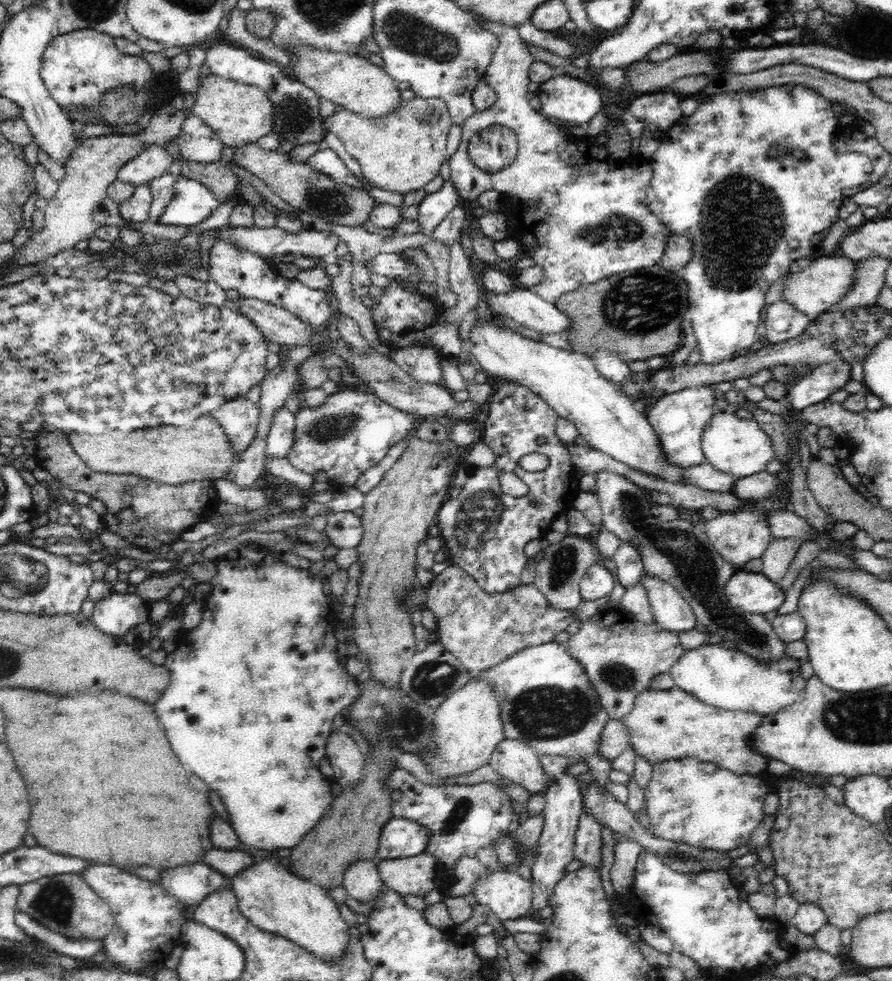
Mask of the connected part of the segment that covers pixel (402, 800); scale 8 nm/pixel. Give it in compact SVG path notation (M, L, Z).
M397 768L384 779L385 786L389 787L392 816L410 819L429 830L429 845L426 845L424 852L437 858L437 866L440 868L438 876L442 880L438 879L436 883L443 894L441 902L446 904L455 924L466 922L473 908L463 896L449 896L449 889L446 889L456 882L453 877L454 864L462 856L476 858L478 850L491 846L494 838L498 838L502 830L508 829L514 813L512 799L501 787L490 781L473 785L429 785L402 768Z

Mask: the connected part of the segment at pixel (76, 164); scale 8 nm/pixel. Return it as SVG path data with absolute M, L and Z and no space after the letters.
M167 104L155 110L150 124L137 135L110 134L84 139L65 162L65 178L59 182L59 188L54 197L48 200L45 208L46 226L42 232L32 234L32 240L26 242L12 256L18 266L36 265L38 261L53 257L61 251L74 248L76 242L89 238L99 226L117 226L132 228L132 224L122 220L118 203L108 195L107 189L117 180L117 172L138 154L142 149L152 145L164 145L177 138L181 133L182 124L186 121L187 112L178 110Z

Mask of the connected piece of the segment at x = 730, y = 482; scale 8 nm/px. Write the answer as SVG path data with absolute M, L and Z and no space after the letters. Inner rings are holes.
M708 462L684 468L682 478L686 484L692 484L702 490L712 492L729 492L734 486L735 480L726 473L716 470Z

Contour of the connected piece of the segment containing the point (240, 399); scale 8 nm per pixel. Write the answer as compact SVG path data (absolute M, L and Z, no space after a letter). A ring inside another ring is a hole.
M238 395L232 401L225 402L219 409L211 412L211 415L224 427L224 432L230 439L230 446L234 449L234 457L238 457L238 462L241 461L245 450L253 441L259 414L259 407L246 395Z

